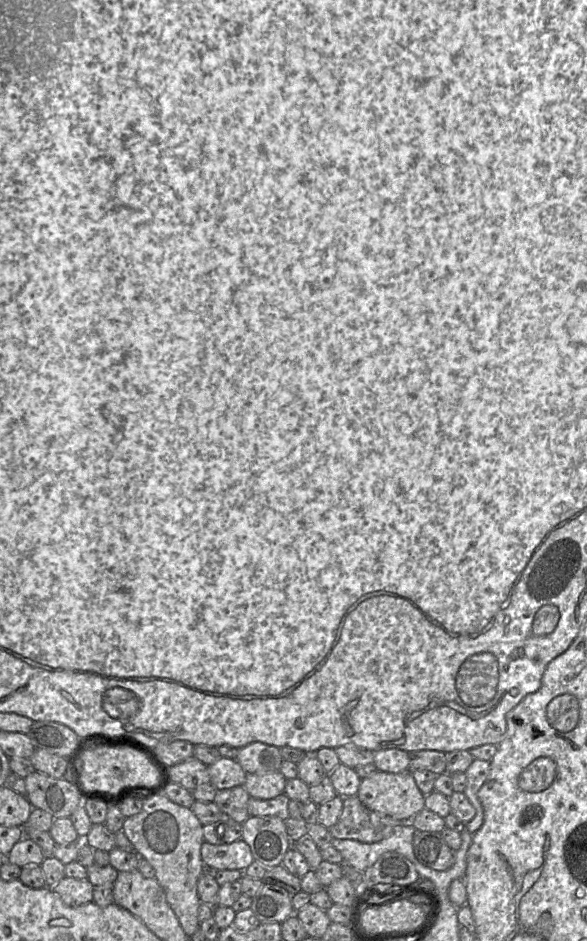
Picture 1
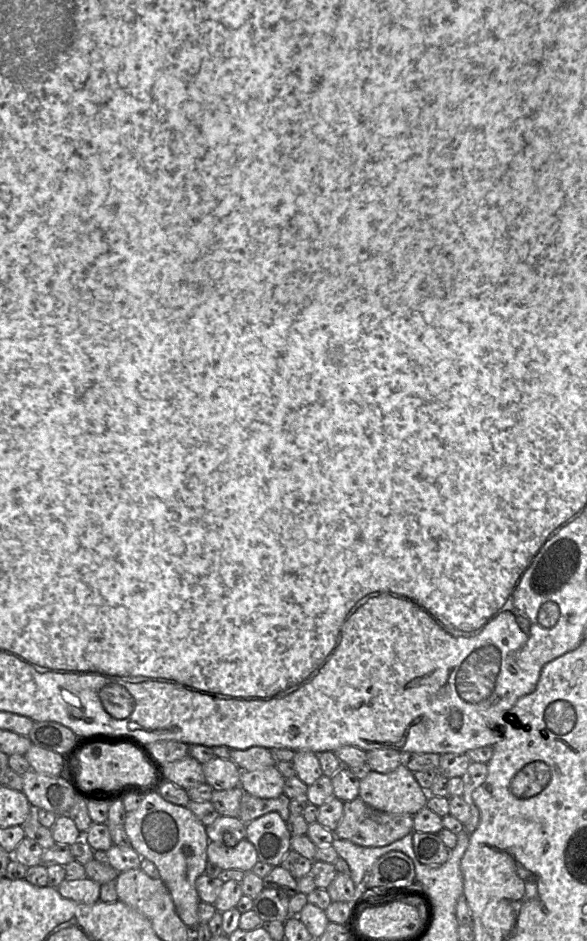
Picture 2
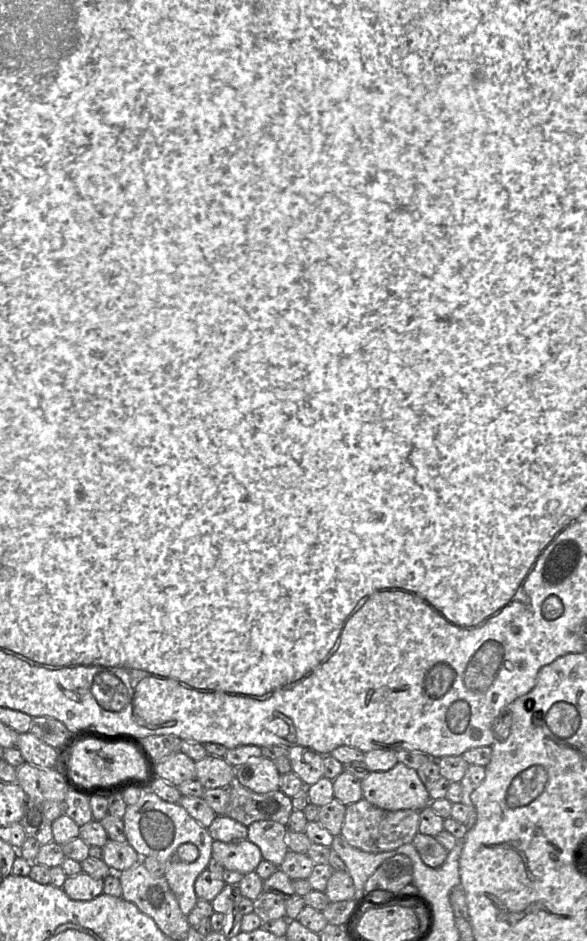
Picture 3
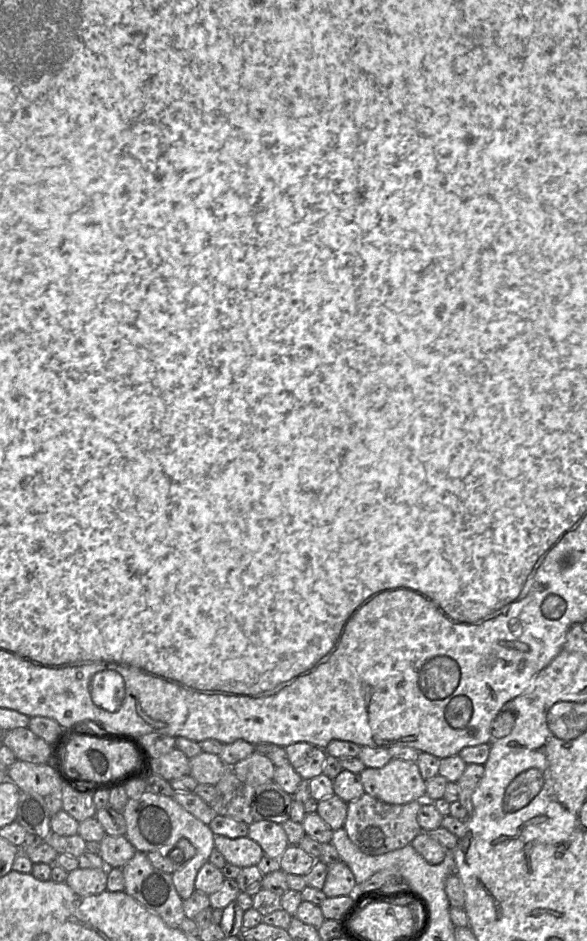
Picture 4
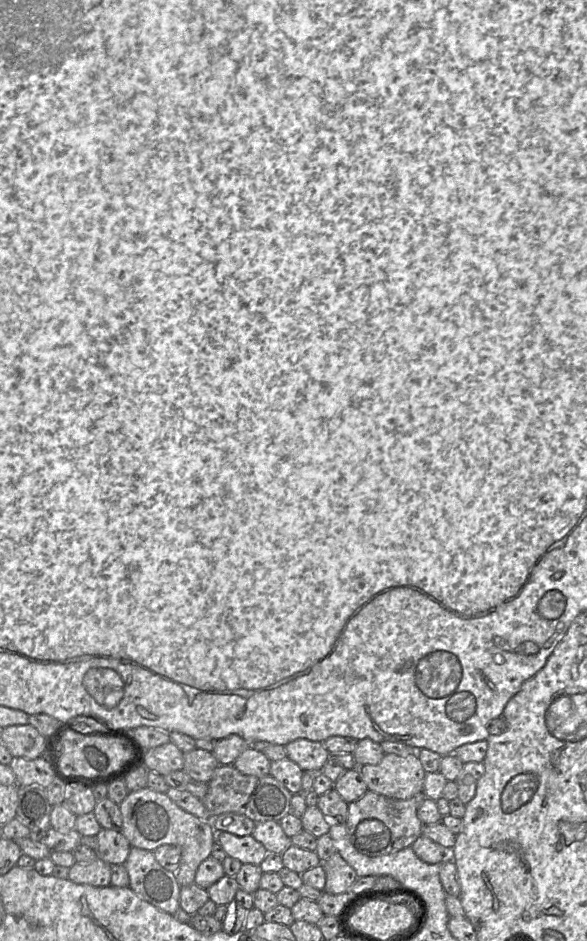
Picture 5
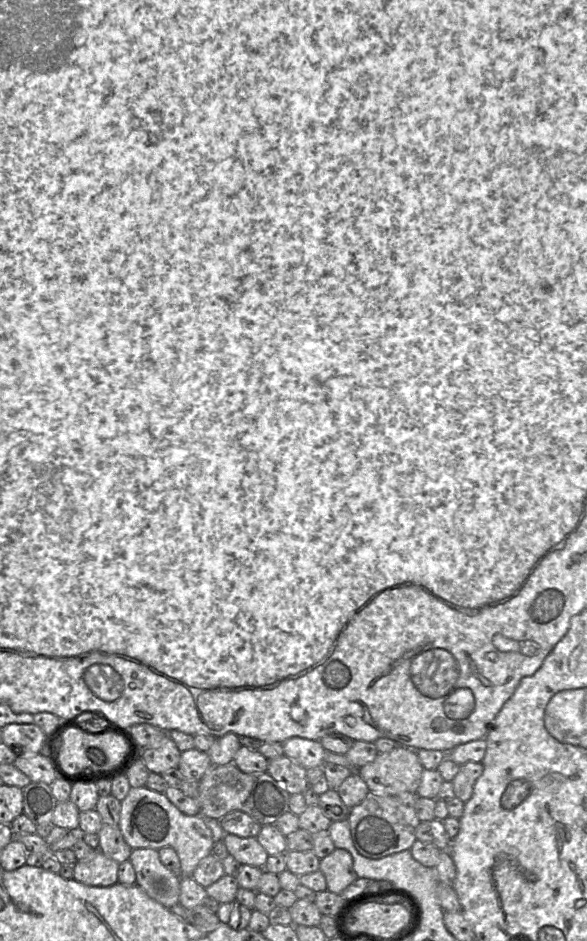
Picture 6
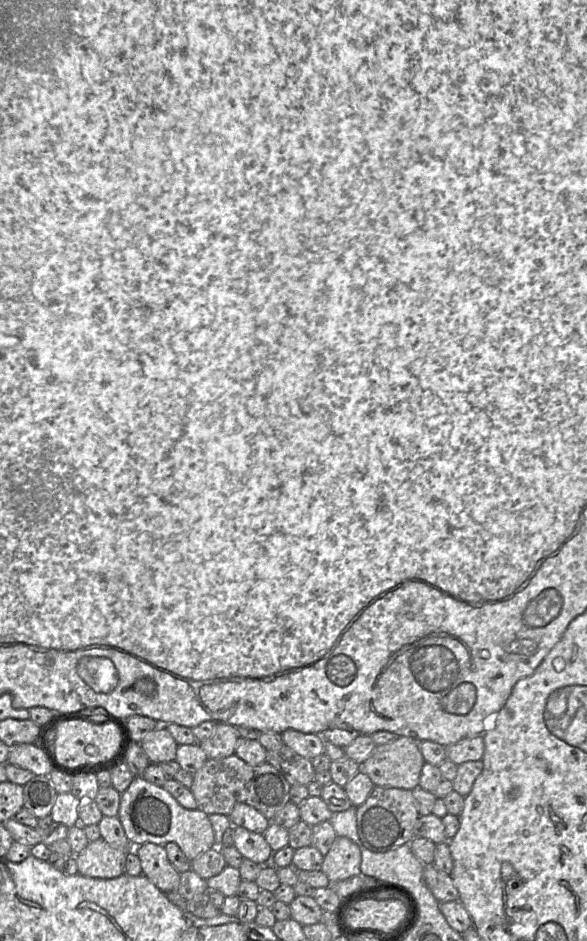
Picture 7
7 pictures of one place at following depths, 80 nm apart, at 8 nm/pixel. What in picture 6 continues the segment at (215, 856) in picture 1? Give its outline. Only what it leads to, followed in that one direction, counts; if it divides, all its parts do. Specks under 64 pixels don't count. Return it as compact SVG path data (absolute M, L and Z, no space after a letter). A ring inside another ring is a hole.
M225 834L224 843L228 853L242 865L264 868L269 855L256 837L239 837Z

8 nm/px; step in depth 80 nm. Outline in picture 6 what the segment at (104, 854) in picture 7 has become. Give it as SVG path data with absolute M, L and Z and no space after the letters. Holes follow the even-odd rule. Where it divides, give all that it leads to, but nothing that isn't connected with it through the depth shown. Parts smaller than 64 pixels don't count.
M95 850L89 858L76 862L73 879L88 886L112 886L118 883L119 864L100 850Z

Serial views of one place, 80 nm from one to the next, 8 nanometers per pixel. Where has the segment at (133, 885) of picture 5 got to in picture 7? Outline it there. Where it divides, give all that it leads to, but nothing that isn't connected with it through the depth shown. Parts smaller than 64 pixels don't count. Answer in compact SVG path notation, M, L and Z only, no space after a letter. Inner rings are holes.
M146 843L134 849L141 862L142 875L164 893L178 891L180 873L169 861L164 846Z

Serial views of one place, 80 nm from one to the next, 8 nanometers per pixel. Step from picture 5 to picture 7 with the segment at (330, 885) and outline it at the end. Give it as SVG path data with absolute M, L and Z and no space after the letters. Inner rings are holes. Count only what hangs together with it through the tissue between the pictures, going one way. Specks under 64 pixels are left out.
M337 836L324 855L321 870L332 884L361 874L360 864L360 847L347 837Z

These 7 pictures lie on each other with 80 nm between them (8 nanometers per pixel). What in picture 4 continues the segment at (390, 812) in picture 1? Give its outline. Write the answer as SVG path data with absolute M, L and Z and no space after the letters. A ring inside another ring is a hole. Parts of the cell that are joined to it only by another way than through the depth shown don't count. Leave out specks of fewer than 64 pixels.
M392 758L381 768L364 768L359 775L365 793L385 803L426 800L426 782L414 761Z

